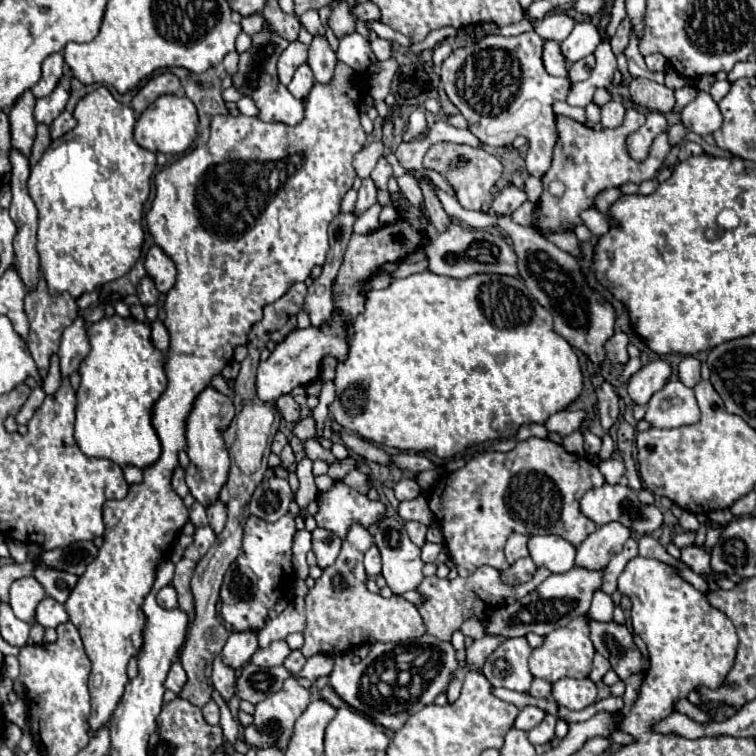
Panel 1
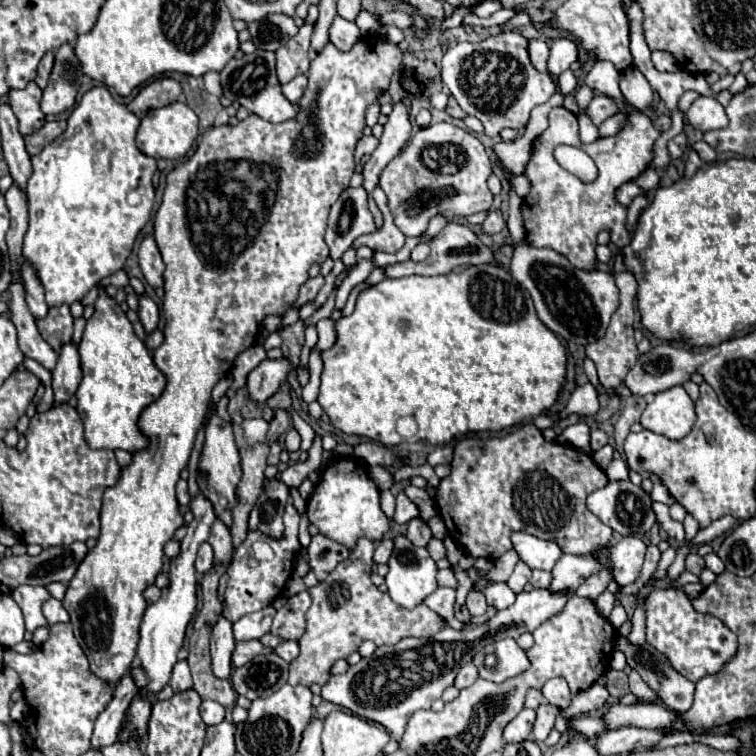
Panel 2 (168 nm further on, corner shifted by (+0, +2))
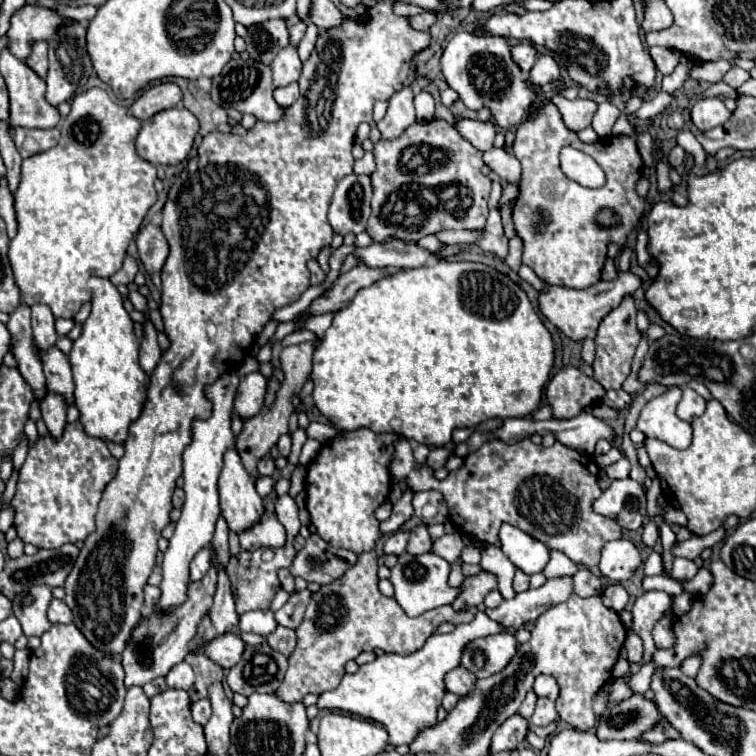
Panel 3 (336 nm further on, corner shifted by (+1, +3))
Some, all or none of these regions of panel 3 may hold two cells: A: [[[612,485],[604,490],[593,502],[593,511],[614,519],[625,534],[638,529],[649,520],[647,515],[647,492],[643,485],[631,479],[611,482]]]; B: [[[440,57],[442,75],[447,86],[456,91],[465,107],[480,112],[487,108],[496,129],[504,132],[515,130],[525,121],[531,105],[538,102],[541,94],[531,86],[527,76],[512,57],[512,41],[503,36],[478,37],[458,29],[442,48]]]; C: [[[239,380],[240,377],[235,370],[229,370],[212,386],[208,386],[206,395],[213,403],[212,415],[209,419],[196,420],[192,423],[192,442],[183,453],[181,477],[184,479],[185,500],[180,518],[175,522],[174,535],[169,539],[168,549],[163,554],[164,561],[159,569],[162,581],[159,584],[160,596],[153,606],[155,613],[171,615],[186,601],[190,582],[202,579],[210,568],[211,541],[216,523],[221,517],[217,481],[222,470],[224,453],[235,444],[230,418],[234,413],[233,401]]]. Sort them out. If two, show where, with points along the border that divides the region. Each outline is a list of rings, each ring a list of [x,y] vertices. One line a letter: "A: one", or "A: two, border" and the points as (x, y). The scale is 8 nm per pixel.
A: one
B: one
C: two, border (209, 547), (204, 546), (189, 562), (189, 579), (191, 581)

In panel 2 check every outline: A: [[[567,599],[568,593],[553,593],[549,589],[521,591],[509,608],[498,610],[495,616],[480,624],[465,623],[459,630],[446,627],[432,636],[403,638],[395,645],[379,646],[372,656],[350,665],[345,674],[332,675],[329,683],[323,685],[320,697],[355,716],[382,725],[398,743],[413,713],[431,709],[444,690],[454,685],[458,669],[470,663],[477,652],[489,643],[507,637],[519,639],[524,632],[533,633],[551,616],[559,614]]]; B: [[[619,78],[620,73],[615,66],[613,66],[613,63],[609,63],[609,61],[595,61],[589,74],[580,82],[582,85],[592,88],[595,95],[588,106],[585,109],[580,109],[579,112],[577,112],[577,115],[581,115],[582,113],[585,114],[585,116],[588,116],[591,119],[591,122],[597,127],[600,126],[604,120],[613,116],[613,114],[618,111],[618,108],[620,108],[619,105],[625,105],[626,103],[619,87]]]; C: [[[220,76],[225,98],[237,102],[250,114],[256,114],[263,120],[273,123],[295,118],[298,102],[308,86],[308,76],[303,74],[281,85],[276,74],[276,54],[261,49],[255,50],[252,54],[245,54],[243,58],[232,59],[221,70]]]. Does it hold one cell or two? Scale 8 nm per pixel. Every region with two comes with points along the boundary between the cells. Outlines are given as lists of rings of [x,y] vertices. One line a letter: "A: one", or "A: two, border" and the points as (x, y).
A: one
B: two, border (595, 94), (608, 95), (619, 104)
C: two, border (282, 85), (282, 93), (296, 106)

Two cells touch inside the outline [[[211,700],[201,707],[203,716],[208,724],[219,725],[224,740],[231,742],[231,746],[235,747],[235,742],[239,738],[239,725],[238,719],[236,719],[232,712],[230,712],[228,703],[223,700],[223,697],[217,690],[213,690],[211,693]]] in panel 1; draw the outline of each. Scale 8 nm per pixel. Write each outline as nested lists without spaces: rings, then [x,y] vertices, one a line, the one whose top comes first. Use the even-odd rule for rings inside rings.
[[[213,690],[213,693],[211,693],[211,698],[215,704],[219,706],[219,726],[223,732],[224,740],[227,740],[227,742],[231,742],[231,746],[235,747],[235,742],[239,738],[239,729],[241,728],[239,725],[238,719],[236,719],[232,712],[230,712],[228,703],[226,703],[223,700],[223,697],[217,690]]]
[[[212,699],[209,700],[209,702],[207,702],[207,704],[205,704],[205,706],[201,707],[203,716],[205,717],[205,720],[208,724],[212,724],[212,725],[218,725],[219,724],[219,706],[217,704],[215,704],[216,702],[214,702]]]

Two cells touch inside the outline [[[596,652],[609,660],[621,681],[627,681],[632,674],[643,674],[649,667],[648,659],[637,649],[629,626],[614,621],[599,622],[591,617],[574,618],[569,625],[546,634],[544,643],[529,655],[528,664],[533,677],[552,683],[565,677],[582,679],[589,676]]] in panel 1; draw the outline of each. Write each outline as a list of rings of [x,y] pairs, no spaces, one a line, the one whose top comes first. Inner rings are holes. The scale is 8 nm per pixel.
[[[587,617],[574,618],[569,625],[553,630],[545,635],[544,643],[534,648],[529,655],[528,664],[533,677],[544,678],[555,683],[561,678],[587,678],[593,664],[595,647],[591,643]]]
[[[587,617],[586,622],[593,647],[609,660],[621,681],[627,681],[632,674],[643,674],[648,669],[648,659],[637,649],[629,626],[614,621],[599,622],[591,617]]]

